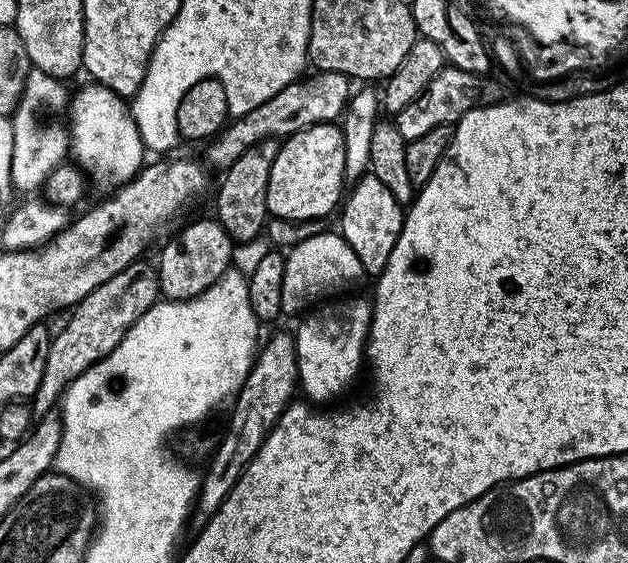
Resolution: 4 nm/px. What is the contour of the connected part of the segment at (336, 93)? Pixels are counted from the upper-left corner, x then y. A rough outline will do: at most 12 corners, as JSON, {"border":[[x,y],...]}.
{"border":[[317,70],[287,84],[208,143],[228,168],[265,138],[336,123],[346,74]]}

